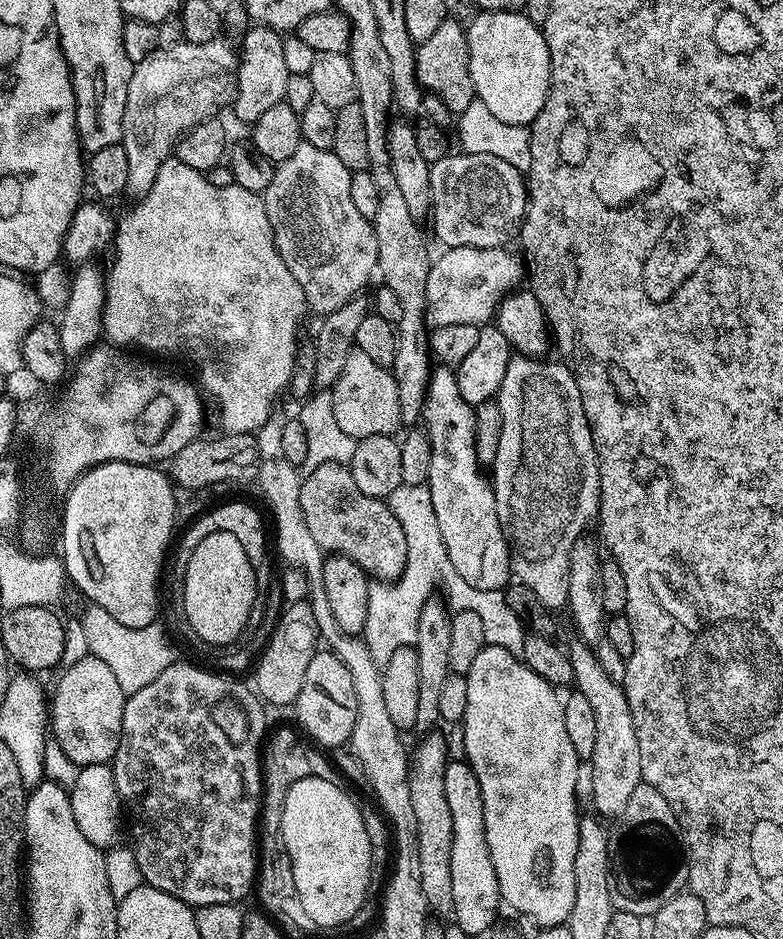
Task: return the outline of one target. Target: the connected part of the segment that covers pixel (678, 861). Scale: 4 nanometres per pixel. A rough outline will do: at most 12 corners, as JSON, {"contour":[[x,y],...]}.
{"contour":[[641,782],[607,829],[610,902],[650,918],[685,891],[674,810]]}

